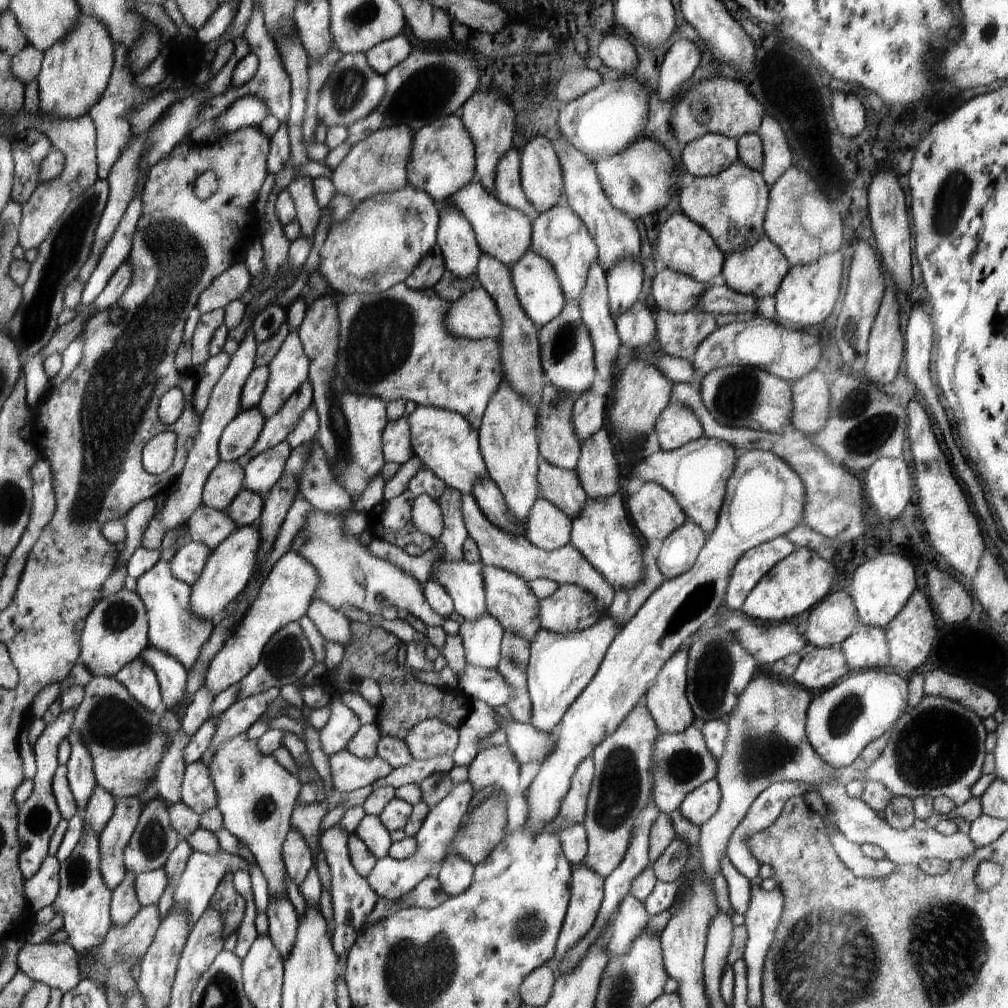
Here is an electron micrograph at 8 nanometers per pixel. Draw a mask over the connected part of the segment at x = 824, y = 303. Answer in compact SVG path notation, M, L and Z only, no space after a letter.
M839 250L824 254L816 262L792 266L774 295L777 319L780 322L788 321L802 330L822 322L824 318L828 318L838 300L840 280L842 280L842 253Z

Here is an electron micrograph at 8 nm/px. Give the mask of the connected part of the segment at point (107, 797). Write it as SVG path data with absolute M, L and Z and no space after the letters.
M97 785L94 794L87 806L85 825L89 833L98 833L100 836L115 815L118 798L102 785Z

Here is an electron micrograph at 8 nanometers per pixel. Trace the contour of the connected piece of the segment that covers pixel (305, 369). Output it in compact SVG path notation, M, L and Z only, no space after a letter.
M298 329L289 331L276 356L267 365L268 384L257 404L265 420L281 409L309 378L309 357Z

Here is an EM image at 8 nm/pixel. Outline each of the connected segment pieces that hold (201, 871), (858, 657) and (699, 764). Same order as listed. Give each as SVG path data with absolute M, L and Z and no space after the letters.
M194 851L189 860L188 868L183 874L182 882L179 884L177 893L175 894L175 904L184 903L191 912L191 923L193 928L195 924L206 914L209 906L212 905L214 895L218 892L220 884L228 874L237 873L239 870L250 872L252 864L239 855L234 855L226 851L220 854L209 855L200 851Z
M859 622L840 646L852 672L888 668L889 643L882 627L866 626Z
M693 724L684 733L659 734L653 743L653 796L654 802L662 813L668 816L674 809L679 809L682 801L693 790L717 776L718 762L711 754L705 737Z

